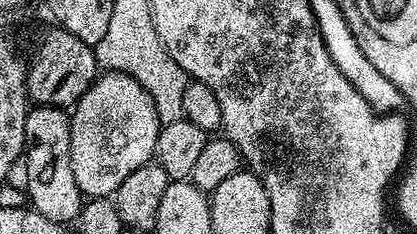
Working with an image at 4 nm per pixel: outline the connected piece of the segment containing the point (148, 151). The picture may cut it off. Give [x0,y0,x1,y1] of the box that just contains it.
[71,70,161,197]

